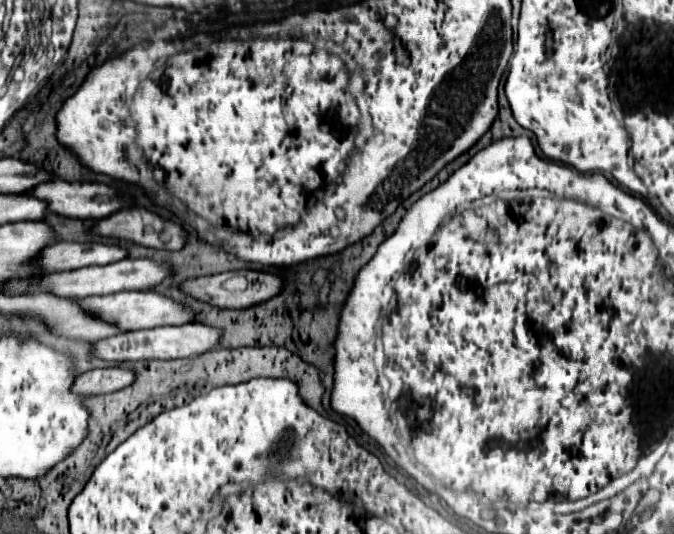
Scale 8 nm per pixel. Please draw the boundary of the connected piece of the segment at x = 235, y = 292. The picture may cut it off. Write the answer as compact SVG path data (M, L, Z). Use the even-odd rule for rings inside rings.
M234 270L234 272L222 272L206 278L194 278L182 284L184 292L190 292L192 296L216 304L220 308L248 308L258 302L266 302L284 288L284 278L270 274L270 272L256 272L256 270Z

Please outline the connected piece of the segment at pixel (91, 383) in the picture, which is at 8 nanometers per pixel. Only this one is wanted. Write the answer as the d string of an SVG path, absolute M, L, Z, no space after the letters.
M104 368L104 370L90 370L76 378L74 392L94 396L94 394L110 394L134 384L136 372L128 368Z

